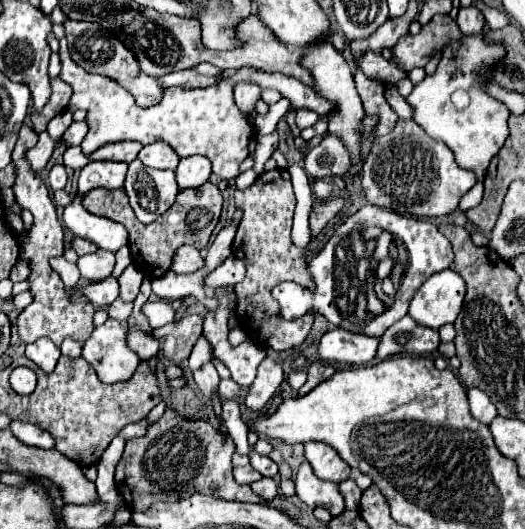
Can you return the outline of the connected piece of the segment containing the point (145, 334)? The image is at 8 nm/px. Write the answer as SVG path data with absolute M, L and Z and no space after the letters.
M144 278L142 286L140 286L140 292L138 292L138 296L134 300L132 314L126 320L126 324L128 324L126 342L140 356L140 360L156 356L158 348L160 348L160 342L152 336L152 328L148 326L148 318L144 318L144 312L142 312L142 306L150 298L150 294L152 294L152 280Z

